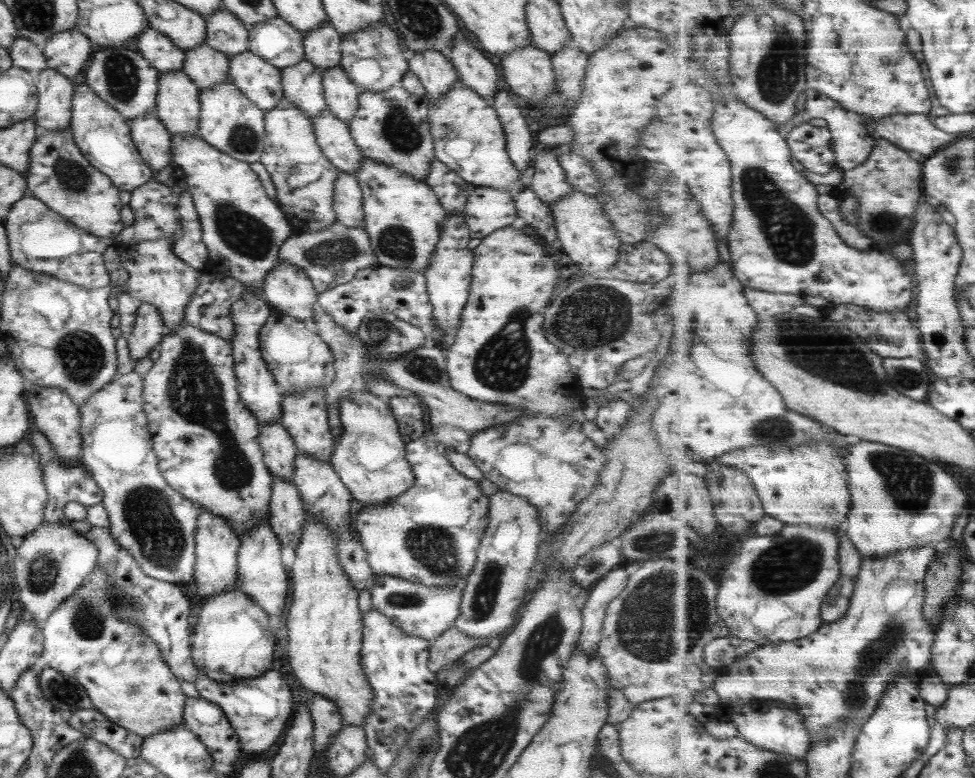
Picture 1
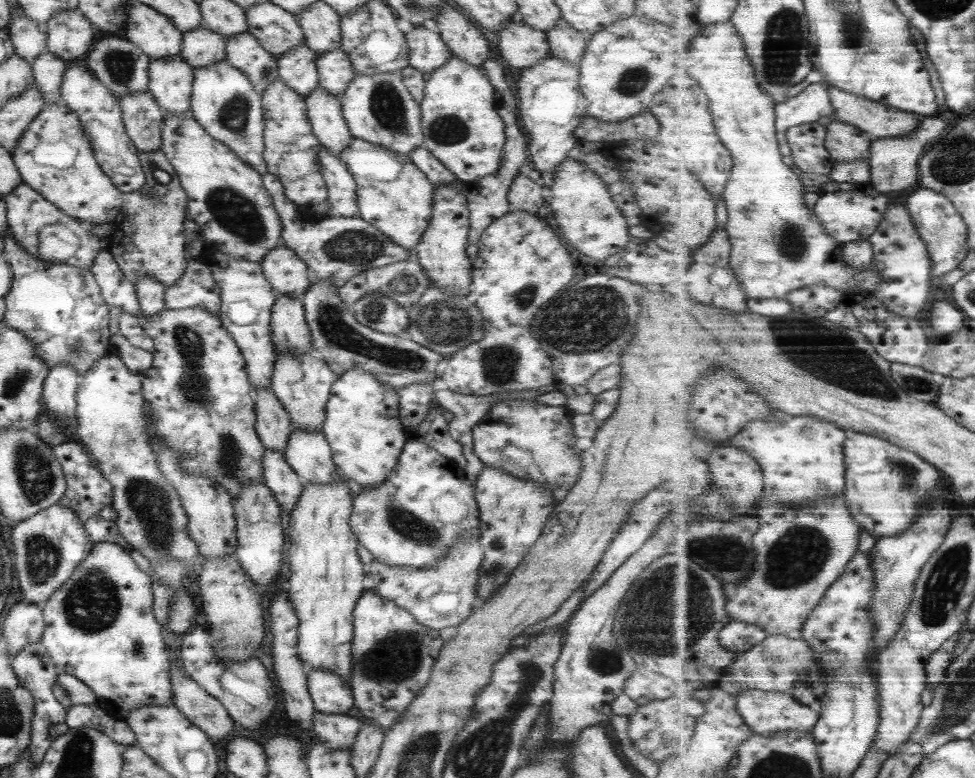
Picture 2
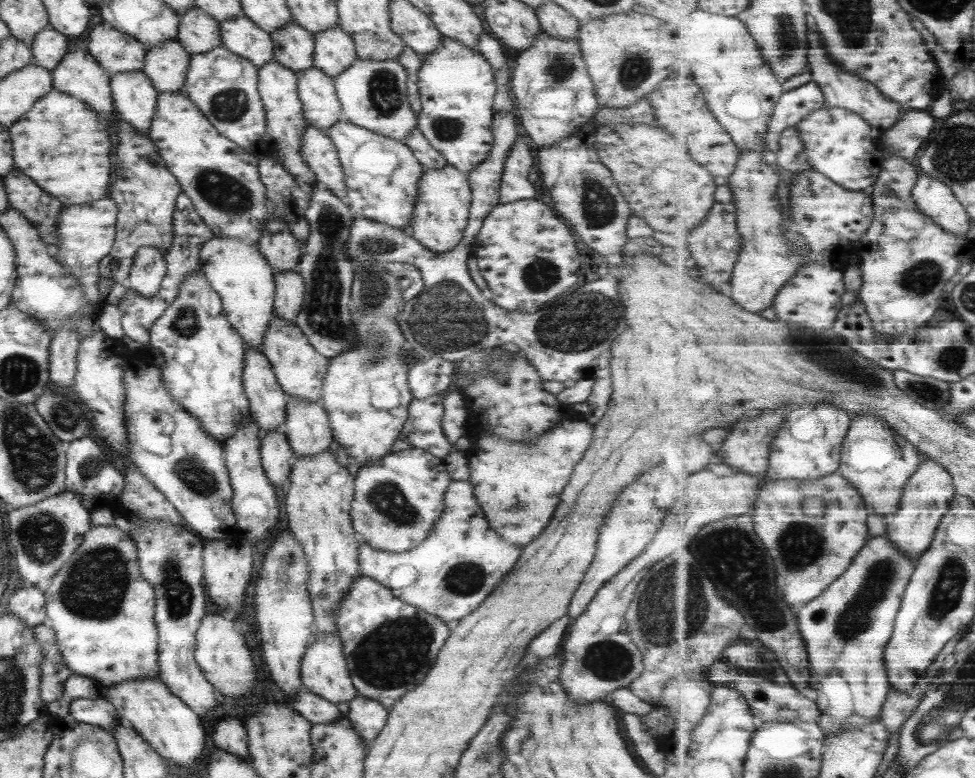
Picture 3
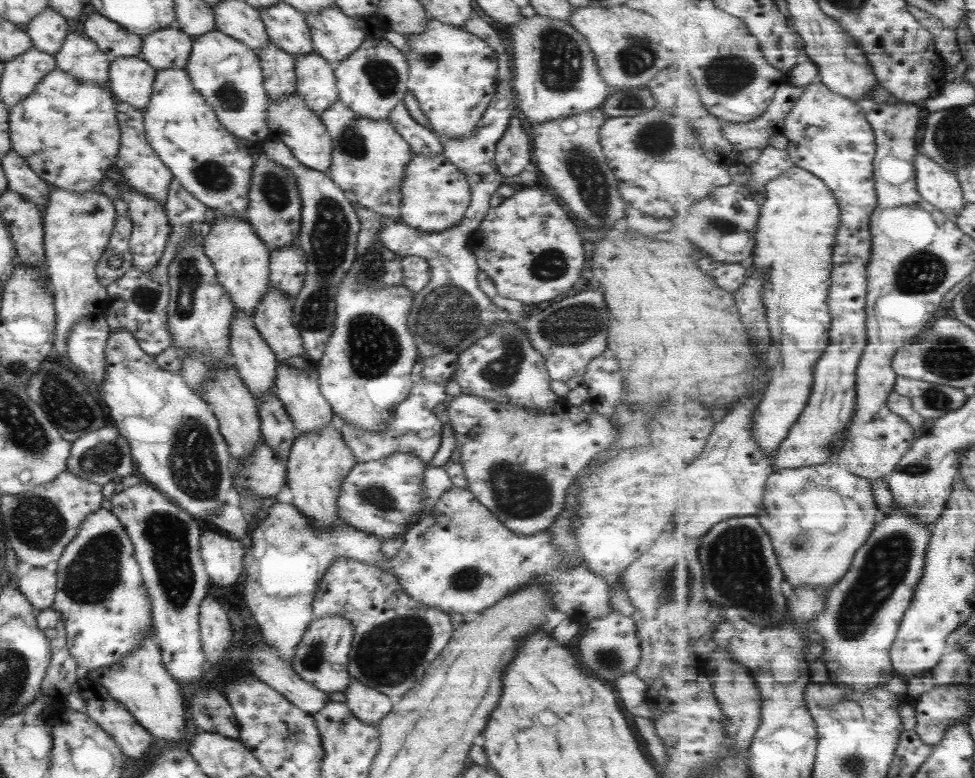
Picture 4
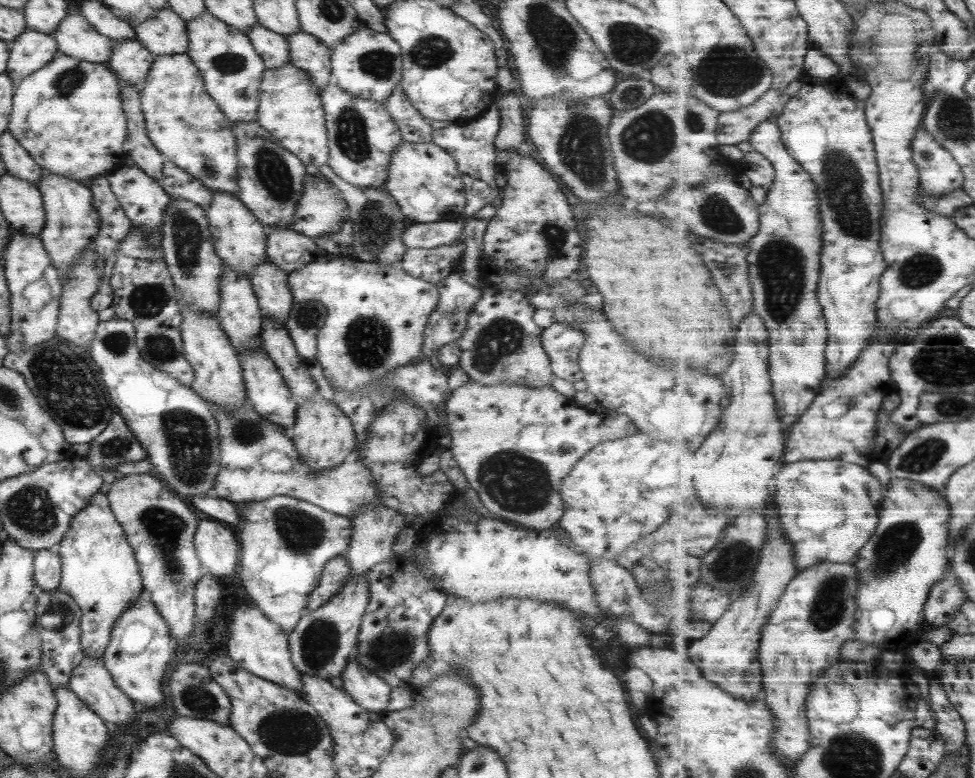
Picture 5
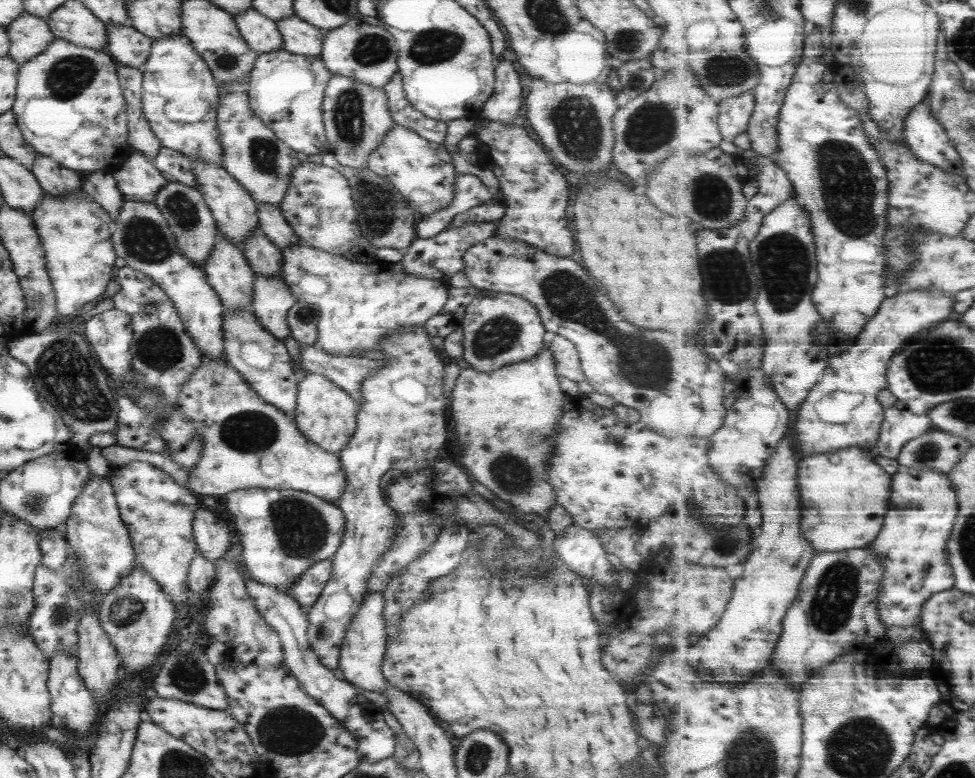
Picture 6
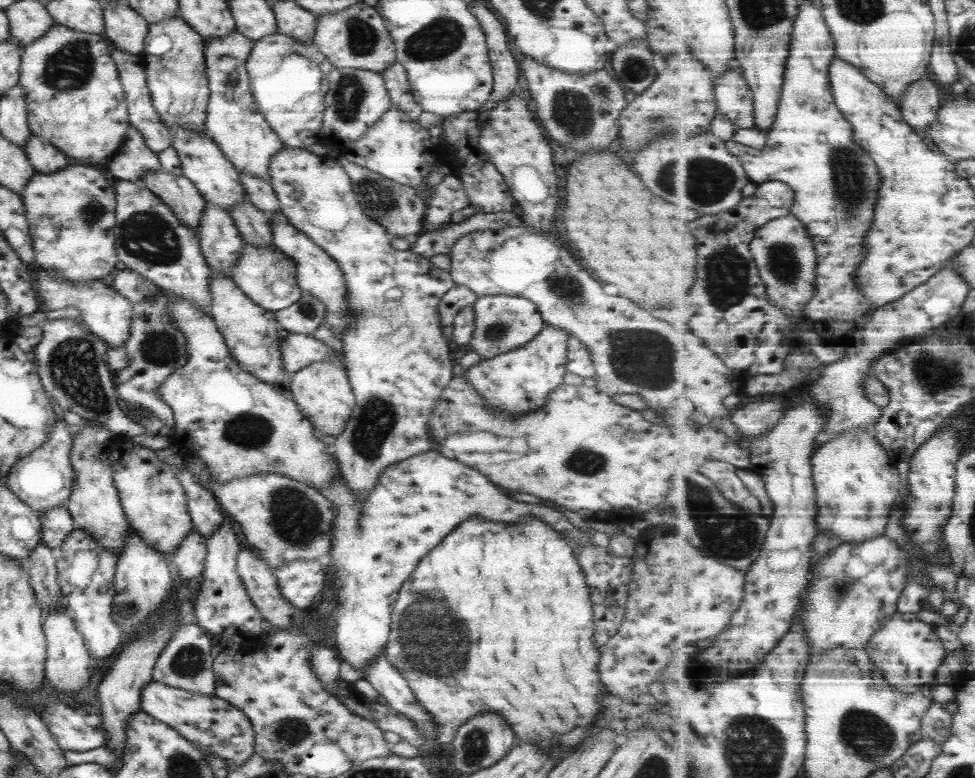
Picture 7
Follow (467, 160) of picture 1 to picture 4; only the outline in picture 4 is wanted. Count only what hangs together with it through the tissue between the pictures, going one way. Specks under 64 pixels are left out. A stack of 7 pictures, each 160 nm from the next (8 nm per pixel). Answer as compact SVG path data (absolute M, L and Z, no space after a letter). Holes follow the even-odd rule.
M425 14L423 21L423 33L409 34L406 36L409 51L403 53L408 66L406 87L409 94L415 97L423 117L429 123L429 130L436 136L447 138L467 138L477 127L485 107L495 94L497 58L491 46L474 34L467 33L463 29L457 29L449 24L441 23L441 20L433 19Z

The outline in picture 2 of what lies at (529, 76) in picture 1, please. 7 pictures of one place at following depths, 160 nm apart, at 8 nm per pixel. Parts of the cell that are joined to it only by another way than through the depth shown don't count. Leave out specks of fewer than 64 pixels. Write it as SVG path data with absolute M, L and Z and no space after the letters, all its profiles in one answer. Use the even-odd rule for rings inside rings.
M519 16L505 21L497 35L499 56L513 70L529 68L547 57L546 34L531 29Z

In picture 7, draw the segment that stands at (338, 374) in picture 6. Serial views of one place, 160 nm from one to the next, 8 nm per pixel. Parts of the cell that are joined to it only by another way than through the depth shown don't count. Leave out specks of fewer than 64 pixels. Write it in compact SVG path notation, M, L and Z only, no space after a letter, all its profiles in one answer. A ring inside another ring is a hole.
M287 333L278 339L283 370L288 376L320 360L332 360L343 363L341 352L333 351L322 341L311 335Z

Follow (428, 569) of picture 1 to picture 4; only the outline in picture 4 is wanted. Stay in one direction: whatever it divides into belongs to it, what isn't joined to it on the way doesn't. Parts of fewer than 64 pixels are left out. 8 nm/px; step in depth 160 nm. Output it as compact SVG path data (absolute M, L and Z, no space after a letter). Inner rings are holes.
M393 453L379 460L356 463L341 482L335 498L341 522L369 533L379 541L403 535L411 528L407 523L412 516L421 513L423 468L423 461L409 453Z

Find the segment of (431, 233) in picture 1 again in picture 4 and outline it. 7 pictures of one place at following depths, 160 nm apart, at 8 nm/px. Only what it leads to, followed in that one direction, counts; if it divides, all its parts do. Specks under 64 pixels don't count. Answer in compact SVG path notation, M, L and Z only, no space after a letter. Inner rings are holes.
M339 99L320 114L325 131L330 136L331 154L327 175L343 191L349 202L376 212L389 222L398 221L401 206L400 184L404 170L412 157L409 145L387 121L357 117Z

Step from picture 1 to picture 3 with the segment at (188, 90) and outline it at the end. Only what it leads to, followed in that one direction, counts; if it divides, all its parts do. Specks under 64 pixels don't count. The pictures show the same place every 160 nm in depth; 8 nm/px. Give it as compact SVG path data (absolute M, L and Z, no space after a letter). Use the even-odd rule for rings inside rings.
M173 38L145 52L140 71L158 93L180 91L188 69L189 56Z

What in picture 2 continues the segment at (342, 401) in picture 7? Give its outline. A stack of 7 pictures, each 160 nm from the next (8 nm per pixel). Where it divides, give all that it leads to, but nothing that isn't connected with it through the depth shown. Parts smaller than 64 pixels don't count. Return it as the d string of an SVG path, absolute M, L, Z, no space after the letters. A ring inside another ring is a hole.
M341 478L328 485L302 485L301 495L288 514L289 528L285 538L289 542L287 562L291 571L286 592L298 620L297 658L306 669L324 668L349 685L353 636L351 613L368 583L365 566L355 551L358 541L348 525L352 498L346 480Z

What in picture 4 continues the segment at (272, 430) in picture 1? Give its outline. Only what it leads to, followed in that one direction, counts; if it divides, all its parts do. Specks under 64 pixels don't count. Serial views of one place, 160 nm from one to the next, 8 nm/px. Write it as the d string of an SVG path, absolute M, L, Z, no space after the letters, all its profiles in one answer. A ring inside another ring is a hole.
M234 308L234 315L232 316L229 328L228 349L232 366L236 369L237 376L240 377L241 382L251 393L251 396L259 400L259 396L269 394L273 389L277 363L275 355L254 327L251 317L248 314L244 314L242 310Z

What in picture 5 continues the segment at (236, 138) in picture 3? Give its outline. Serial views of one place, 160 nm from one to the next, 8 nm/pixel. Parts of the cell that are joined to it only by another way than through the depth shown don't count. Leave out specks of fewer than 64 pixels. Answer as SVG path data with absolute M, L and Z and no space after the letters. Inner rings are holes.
M205 12L185 23L187 57L201 73L203 88L225 119L231 123L253 121L258 109L258 87L264 71L261 58L254 52L247 35L239 33Z

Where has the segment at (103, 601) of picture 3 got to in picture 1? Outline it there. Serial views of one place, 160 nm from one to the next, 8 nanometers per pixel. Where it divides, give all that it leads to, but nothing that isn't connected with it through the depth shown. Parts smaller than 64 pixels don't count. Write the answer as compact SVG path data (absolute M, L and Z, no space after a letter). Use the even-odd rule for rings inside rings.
M96 564L91 574L72 595L57 606L40 625L42 651L39 664L74 678L84 688L91 708L106 716L109 722L136 734L143 740L154 732L161 732L176 724L182 725L182 710L186 696L162 659L158 646L144 635L138 626L116 617L115 603L109 592L111 587L113 585L108 574Z

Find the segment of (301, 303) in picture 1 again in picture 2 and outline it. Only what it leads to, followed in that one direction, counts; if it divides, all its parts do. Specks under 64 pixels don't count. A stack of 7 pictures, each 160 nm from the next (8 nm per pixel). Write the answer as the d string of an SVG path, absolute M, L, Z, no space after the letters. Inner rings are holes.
M281 241L265 253L260 263L262 275L275 292L275 295L285 295L300 298L310 285L310 273L300 258Z

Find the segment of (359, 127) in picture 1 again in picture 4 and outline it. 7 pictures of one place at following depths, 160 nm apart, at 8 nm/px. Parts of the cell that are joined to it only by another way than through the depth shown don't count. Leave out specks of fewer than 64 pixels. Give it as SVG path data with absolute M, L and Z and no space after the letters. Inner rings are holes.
M366 37L359 47L333 67L338 99L357 117L387 120L390 110L407 94L408 66L403 53L383 38Z

